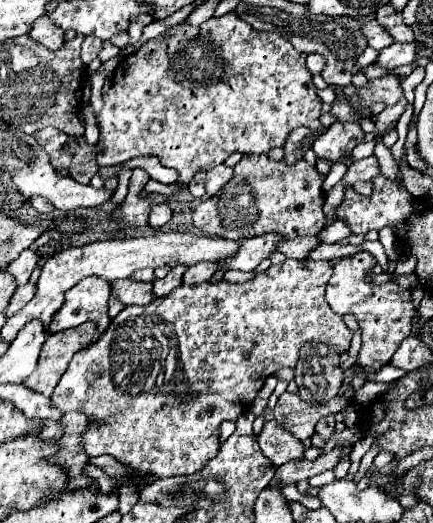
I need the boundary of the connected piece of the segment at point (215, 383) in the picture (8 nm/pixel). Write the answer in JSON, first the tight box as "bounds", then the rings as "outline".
{"bounds":[53,259,351,477],"outline":[[[287,259],[283,265],[271,265],[269,271],[265,273],[257,273],[251,281],[247,283],[201,283],[201,285],[181,285],[179,289],[173,289],[167,297],[159,297],[153,303],[145,305],[145,307],[129,307],[123,309],[107,327],[107,331],[101,335],[101,339],[97,343],[93,343],[91,347],[79,351],[65,375],[61,377],[59,385],[55,387],[53,393],[53,405],[57,409],[61,409],[63,413],[67,411],[81,411],[87,413],[91,417],[97,419],[97,425],[91,425],[89,431],[83,435],[83,447],[87,451],[89,457],[95,455],[111,455],[115,457],[119,463],[135,469],[135,471],[151,471],[157,477],[173,477],[173,475],[193,475],[199,469],[203,469],[203,465],[207,465],[207,461],[211,457],[215,457],[215,453],[219,451],[219,425],[225,419],[237,419],[239,415],[243,415],[245,411],[249,411],[253,399],[257,397],[257,393],[263,389],[265,379],[285,367],[295,367],[297,359],[299,359],[299,347],[303,343],[325,343],[331,345],[331,349],[335,349],[339,355],[349,351],[351,345],[351,331],[347,329],[345,321],[341,315],[333,313],[331,307],[325,301],[325,287],[327,281],[333,273],[333,265],[329,261],[313,261],[313,259]]]}

